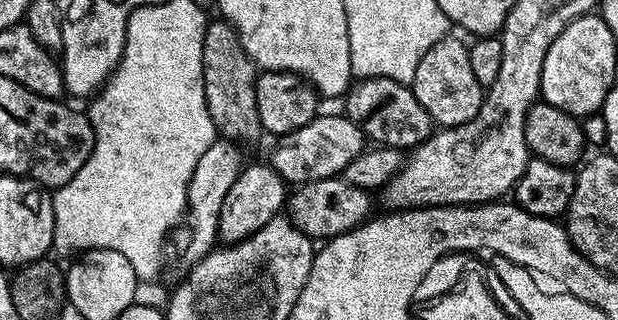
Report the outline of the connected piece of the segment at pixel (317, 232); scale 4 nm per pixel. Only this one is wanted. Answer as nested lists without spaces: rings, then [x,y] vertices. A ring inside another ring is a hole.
[[[344,177],[303,183],[294,191],[297,192],[294,195],[292,192],[287,199],[287,218],[293,226],[314,241],[328,241],[337,235],[346,235],[370,218],[369,210],[373,207],[369,200],[372,199],[370,192],[351,185]]]

